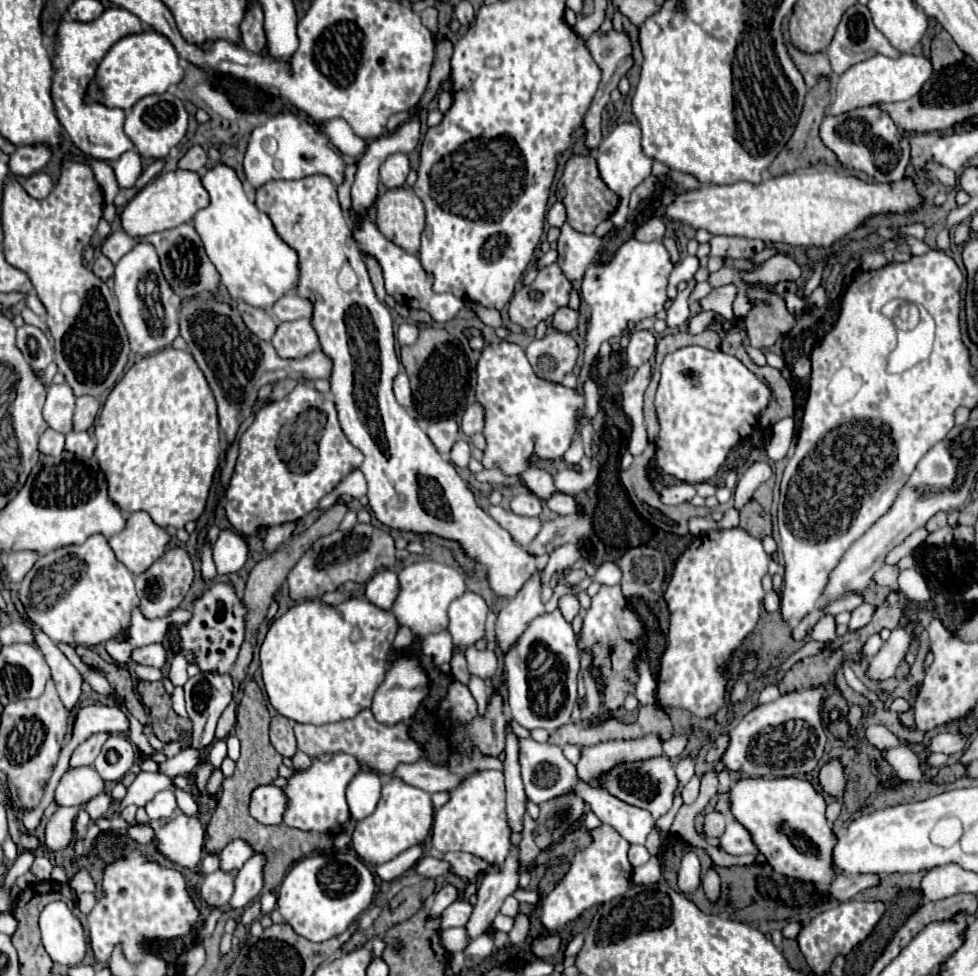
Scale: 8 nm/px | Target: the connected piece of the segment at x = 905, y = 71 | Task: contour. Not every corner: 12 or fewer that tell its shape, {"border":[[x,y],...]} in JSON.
{"border":[[878,54],[836,80],[830,116],[908,100],[926,58]]}

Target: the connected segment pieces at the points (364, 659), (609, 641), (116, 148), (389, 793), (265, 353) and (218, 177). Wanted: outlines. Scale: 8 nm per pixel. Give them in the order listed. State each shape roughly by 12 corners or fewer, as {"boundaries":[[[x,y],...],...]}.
{"boundaries":[[[360,598],[306,600],[260,648],[274,710],[370,708],[398,630]],[[602,586],[580,648],[594,654],[606,706],[634,692],[644,624],[620,586]],[[122,8],[62,22],[52,100],[94,160],[134,150],[124,110],[86,104],[98,62],[142,22]],[[388,778],[352,834],[372,864],[424,842],[430,794]],[[210,292],[184,298],[180,336],[218,404],[228,446],[258,390],[328,378],[320,350],[280,358]],[[234,168],[202,176],[194,216],[232,298],[270,308],[296,286],[298,254]]]}

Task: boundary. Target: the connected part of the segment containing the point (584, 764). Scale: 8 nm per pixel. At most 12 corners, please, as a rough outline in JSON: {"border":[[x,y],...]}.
{"border":[[662,738],[608,740],[582,748],[576,770],[598,786],[602,770],[618,762],[664,754]]}

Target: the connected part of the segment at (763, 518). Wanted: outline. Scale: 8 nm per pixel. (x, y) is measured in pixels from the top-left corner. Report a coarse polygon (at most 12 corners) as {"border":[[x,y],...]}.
{"border":[[750,500],[740,510],[740,528],[754,538],[772,534],[770,514]]}

